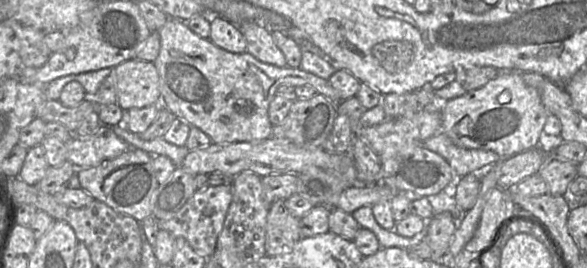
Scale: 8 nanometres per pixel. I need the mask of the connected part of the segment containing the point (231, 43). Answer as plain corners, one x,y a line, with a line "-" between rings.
221,16
210,17
209,40
232,53
247,52
247,40
240,28

